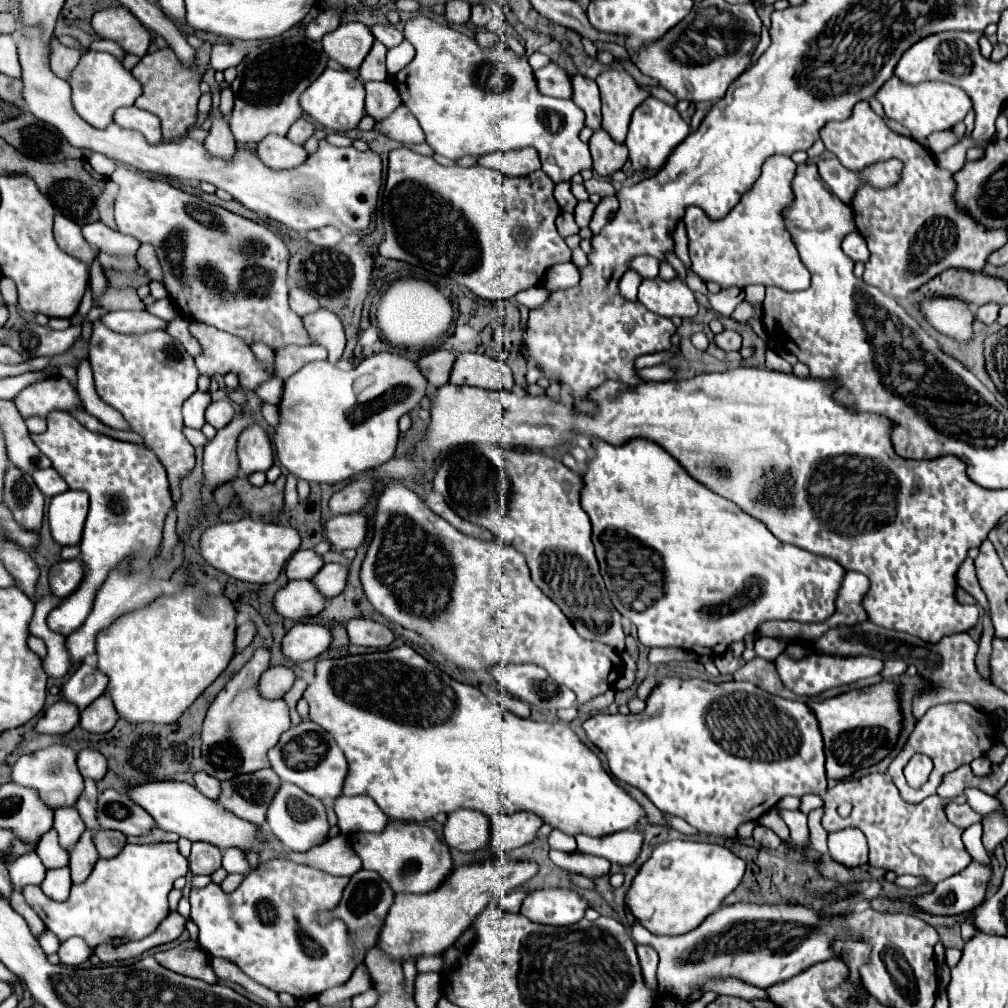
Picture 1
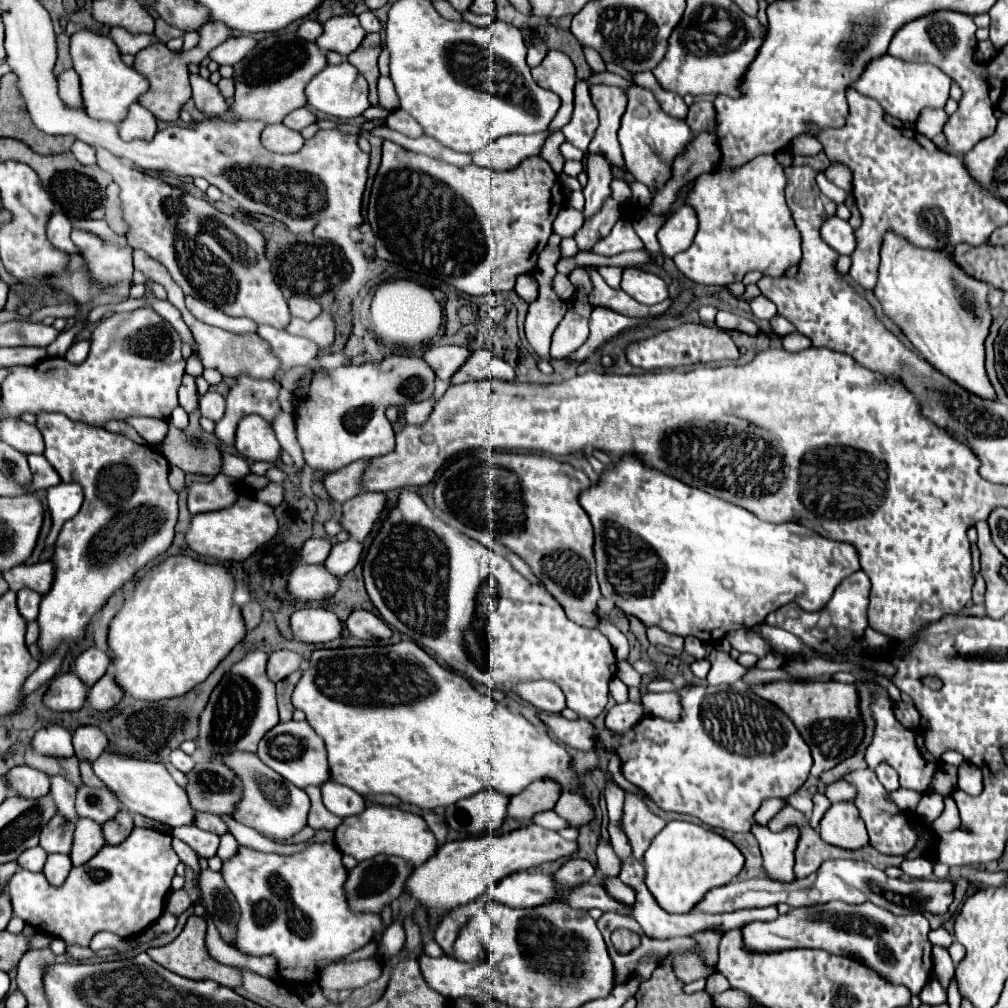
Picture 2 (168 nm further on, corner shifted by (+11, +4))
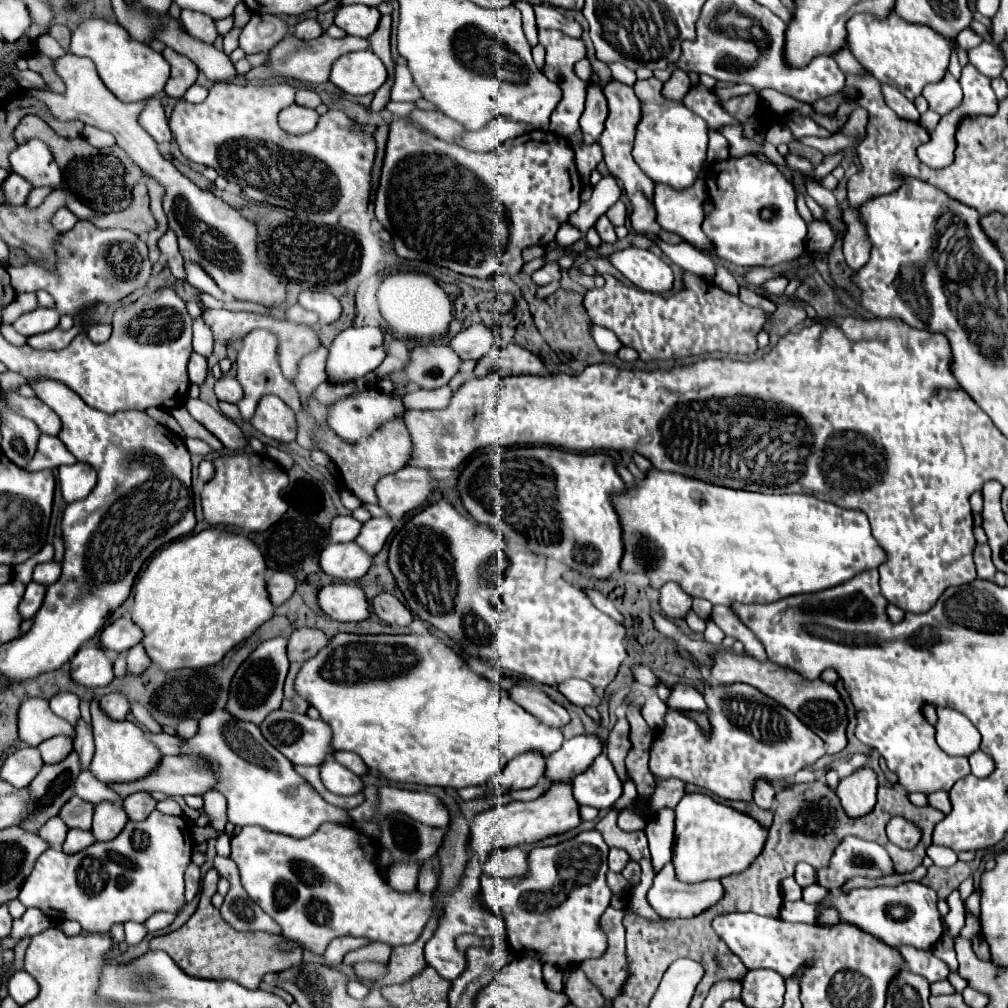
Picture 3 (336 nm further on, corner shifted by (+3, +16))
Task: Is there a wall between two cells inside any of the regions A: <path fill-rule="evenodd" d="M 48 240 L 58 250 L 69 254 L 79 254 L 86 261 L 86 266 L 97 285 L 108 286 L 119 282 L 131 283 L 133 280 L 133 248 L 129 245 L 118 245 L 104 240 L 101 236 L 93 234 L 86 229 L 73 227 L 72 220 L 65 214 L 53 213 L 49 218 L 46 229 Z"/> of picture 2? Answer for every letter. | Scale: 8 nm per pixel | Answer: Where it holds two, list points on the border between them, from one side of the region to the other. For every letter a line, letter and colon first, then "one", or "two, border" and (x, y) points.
A: two, border (73, 227), (70, 230), (70, 239), (80, 252)

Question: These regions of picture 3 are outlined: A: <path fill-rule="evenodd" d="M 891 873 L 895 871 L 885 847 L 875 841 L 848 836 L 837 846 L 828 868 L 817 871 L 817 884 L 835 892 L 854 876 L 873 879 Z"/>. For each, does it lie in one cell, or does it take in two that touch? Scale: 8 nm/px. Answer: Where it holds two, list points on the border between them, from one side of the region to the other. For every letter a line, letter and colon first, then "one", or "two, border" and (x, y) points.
A: one

